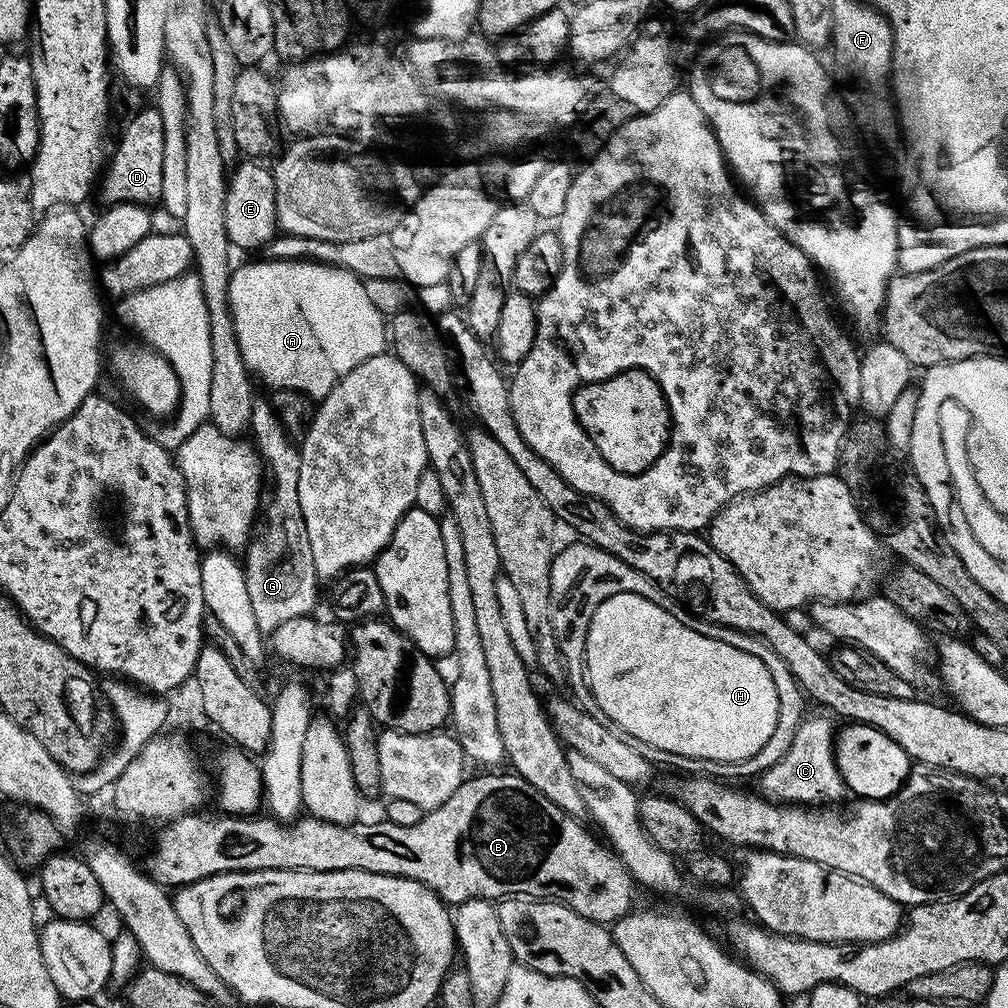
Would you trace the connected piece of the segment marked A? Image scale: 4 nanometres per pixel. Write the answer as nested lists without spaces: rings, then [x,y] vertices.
[[[259,258],[253,264],[244,264],[233,271],[230,278],[230,306],[232,307],[232,321],[238,346],[242,350],[242,358],[246,362],[249,372],[253,373],[257,381],[269,384],[269,389],[288,389],[298,391],[309,397],[313,402],[319,402],[324,396],[330,394],[332,388],[339,382],[349,370],[358,366],[359,363],[366,362],[368,358],[383,353],[386,348],[386,316],[378,311],[374,303],[370,302],[369,295],[366,294],[365,281],[359,276],[355,276],[350,270],[336,268],[332,264],[317,264],[310,260],[270,260]]]

